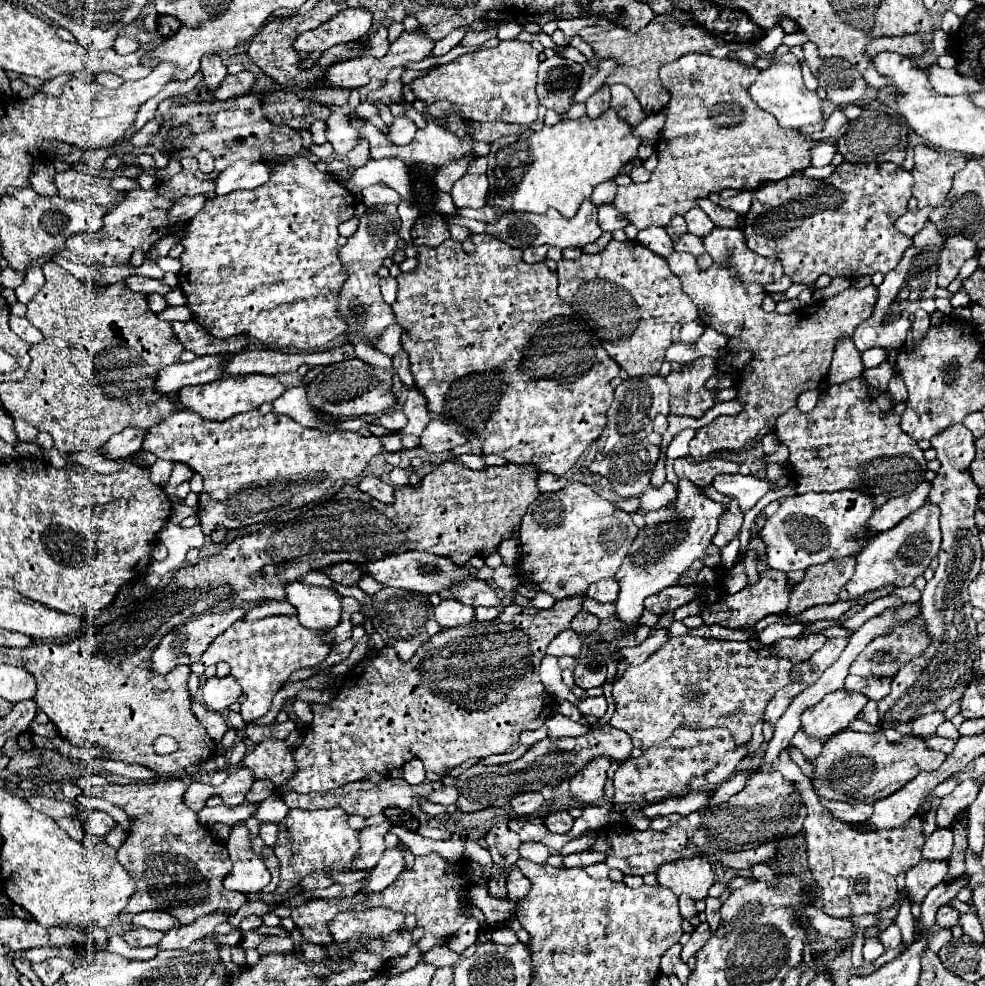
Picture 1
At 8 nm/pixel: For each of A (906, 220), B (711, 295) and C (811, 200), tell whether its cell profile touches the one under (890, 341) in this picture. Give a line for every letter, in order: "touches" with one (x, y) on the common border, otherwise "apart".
A: touches (920, 230)
B: touches (869, 315)
C: touches (902, 256)

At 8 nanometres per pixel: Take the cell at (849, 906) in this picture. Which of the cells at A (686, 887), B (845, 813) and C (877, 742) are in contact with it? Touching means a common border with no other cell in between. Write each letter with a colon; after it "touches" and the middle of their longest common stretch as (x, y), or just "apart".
A: apart
B: touches (833, 815)
C: touches (815, 791)

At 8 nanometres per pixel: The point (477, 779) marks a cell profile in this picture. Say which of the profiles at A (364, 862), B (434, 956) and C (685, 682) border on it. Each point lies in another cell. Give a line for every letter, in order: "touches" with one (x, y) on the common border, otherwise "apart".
A: apart
B: apart
C: touches (621, 730)

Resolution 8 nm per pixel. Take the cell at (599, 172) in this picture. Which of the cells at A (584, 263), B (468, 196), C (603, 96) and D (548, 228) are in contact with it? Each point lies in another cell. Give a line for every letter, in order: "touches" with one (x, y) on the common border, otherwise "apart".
A: apart
B: touches (486, 174)
C: touches (597, 115)
D: touches (545, 211)

